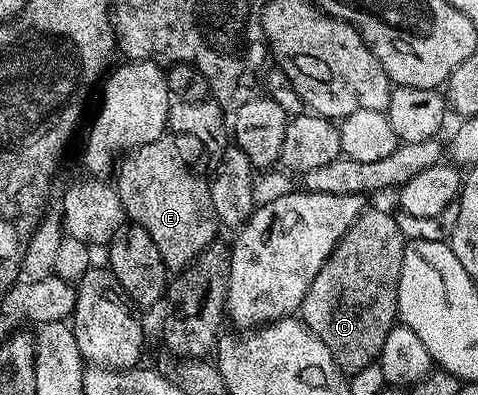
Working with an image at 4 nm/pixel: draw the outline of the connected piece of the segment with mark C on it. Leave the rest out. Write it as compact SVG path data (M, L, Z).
M367 209L341 239L340 245L334 249L315 281L311 283L311 289L307 289L307 297L303 297L299 312L301 322L308 325L311 333L315 333L315 337L319 337L319 341L323 341L327 349L331 349L331 357L335 357L338 367L346 373L367 369L381 358L387 333L391 333L399 319L397 294L406 246L405 234L399 229L392 214Z

